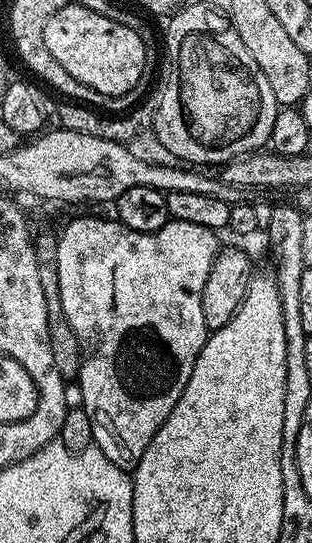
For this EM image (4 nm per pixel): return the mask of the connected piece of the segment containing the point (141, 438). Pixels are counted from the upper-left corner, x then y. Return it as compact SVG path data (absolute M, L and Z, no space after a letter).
M81 215L73 219L57 235L57 272L59 273L59 297L63 317L67 317L67 325L77 338L77 347L81 351L81 368L77 370L75 386L81 390L81 403L85 406L85 415L89 418L89 427L93 430L92 442L115 465L132 469L143 457L147 445L151 445L151 437L159 433L163 421L175 409L179 397L183 397L183 389L187 389L187 381L191 381L191 369L195 369L197 355L203 349L207 338L207 328L203 317L203 285L207 285L207 277L211 273L213 263L217 260L218 232L207 229L203 225L191 225L191 221L172 220L163 225L163 229L143 233L130 227L124 227L116 218L96 219L93 215Z

